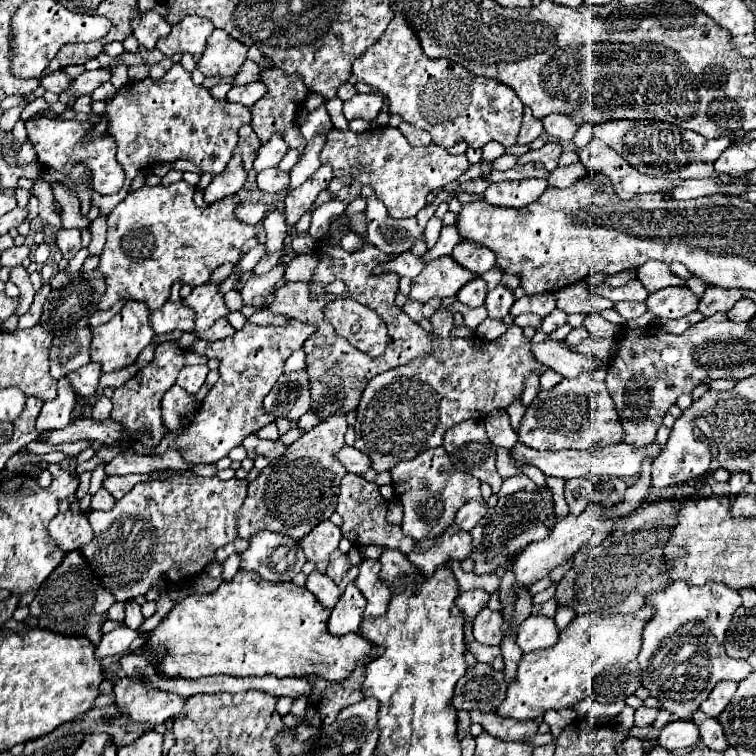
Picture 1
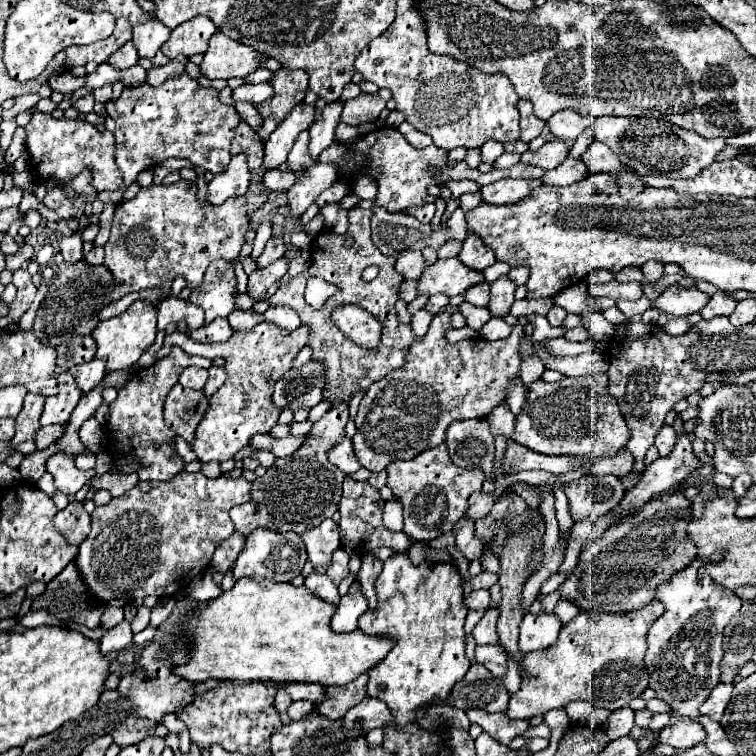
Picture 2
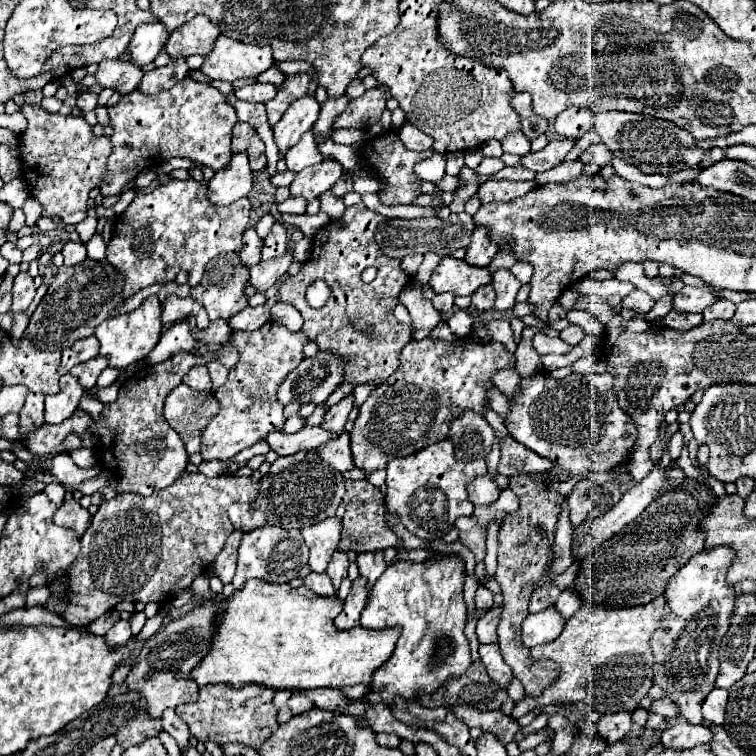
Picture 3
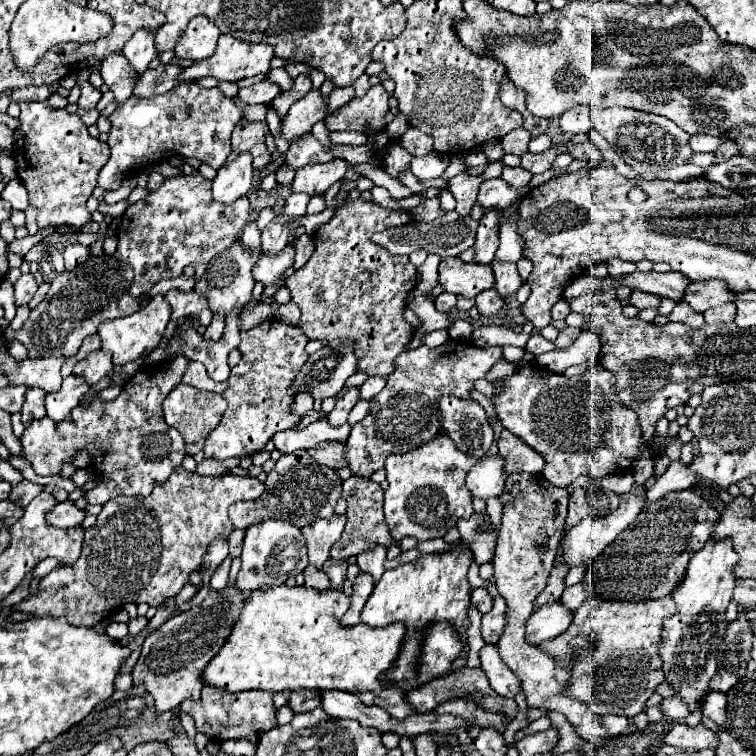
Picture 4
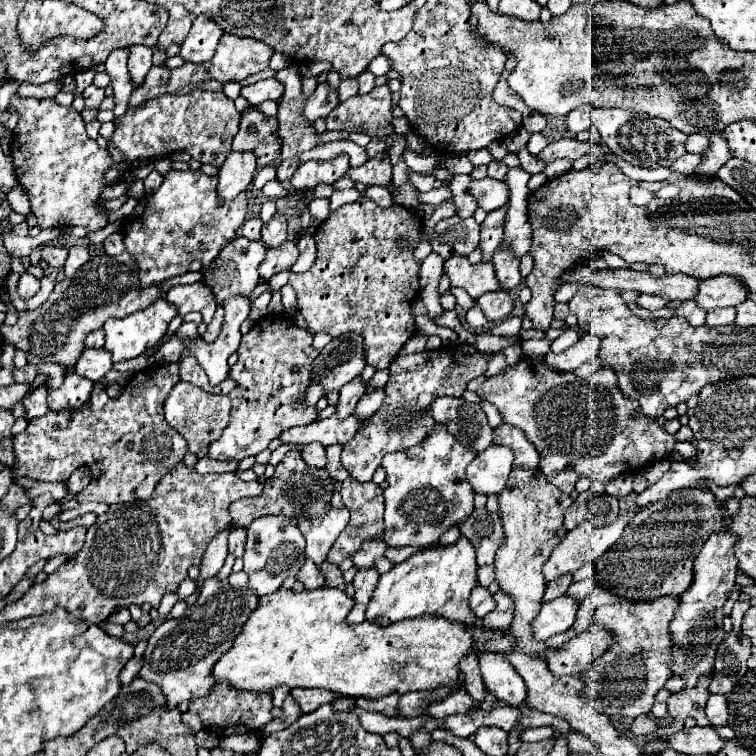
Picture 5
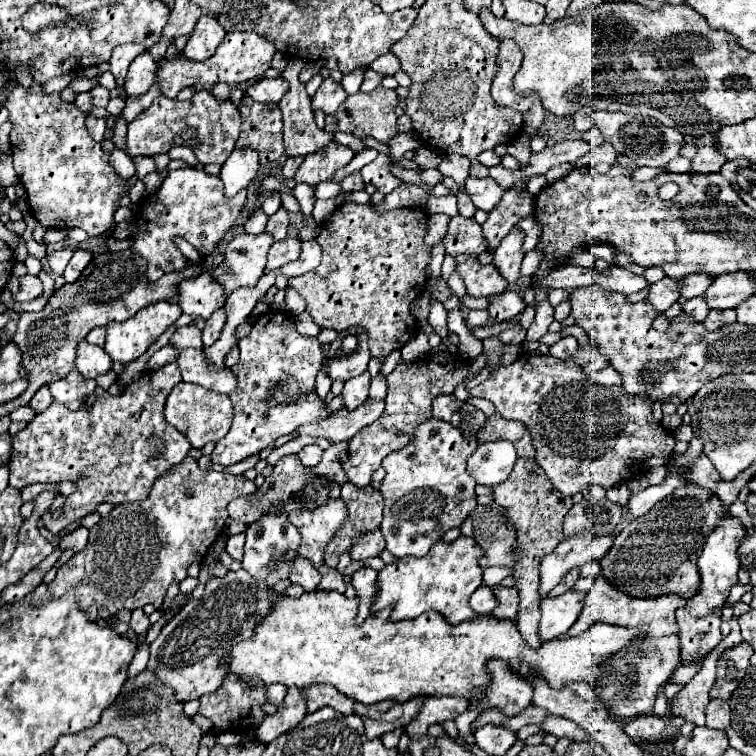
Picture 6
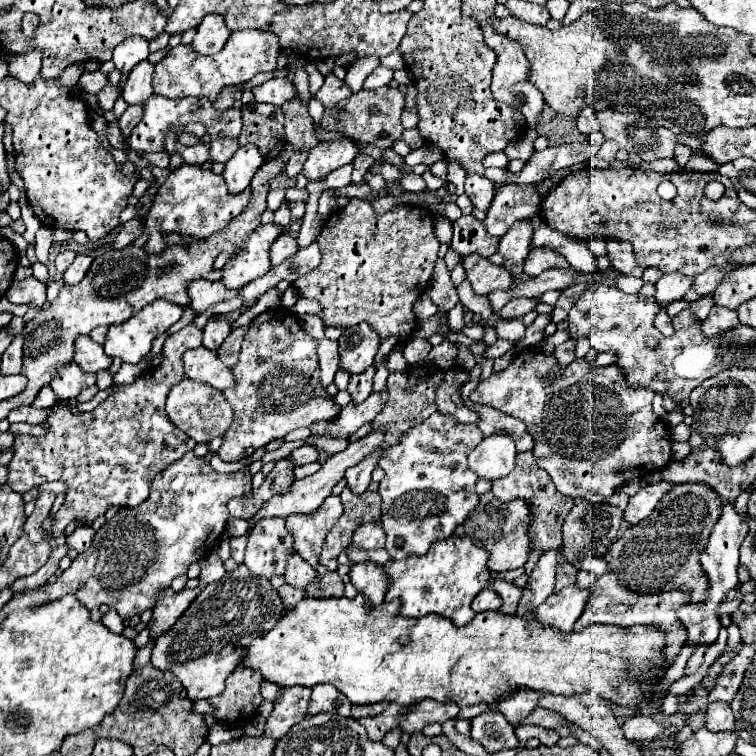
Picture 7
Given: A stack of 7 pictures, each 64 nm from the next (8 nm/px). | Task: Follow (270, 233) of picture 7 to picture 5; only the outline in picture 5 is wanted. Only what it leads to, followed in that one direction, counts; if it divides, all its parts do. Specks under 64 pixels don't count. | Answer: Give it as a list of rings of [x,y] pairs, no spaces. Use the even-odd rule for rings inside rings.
[[[240,236],[240,238],[232,240],[232,242],[228,242],[224,252],[220,252],[220,256],[208,266],[210,270],[204,272],[202,284],[208,286],[214,292],[218,304],[222,304],[224,300],[228,300],[230,296],[236,296],[236,294],[248,296],[248,294],[252,294],[252,290],[260,282],[260,276],[258,276],[256,268],[264,260],[264,254],[266,254],[266,246],[260,240],[250,242],[250,240]]]

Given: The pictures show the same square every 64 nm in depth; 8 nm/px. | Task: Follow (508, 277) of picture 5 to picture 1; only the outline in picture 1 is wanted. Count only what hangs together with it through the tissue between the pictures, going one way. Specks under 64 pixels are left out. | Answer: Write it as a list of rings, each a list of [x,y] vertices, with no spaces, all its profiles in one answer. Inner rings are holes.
[[[498,284],[492,292],[488,292],[486,302],[484,302],[484,306],[488,310],[488,318],[492,318],[492,320],[502,320],[510,312],[512,304],[514,304],[512,290],[508,290],[502,284]]]

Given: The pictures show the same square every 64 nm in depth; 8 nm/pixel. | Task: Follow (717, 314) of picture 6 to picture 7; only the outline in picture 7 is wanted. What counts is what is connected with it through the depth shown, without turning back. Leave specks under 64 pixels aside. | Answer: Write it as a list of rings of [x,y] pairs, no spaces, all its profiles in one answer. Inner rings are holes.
[[[714,306],[708,314],[708,318],[702,322],[702,332],[706,336],[714,336],[714,334],[720,334],[724,330],[730,330],[730,328],[736,328],[740,322],[738,322],[738,316],[734,310],[728,310],[728,308],[718,308]]]

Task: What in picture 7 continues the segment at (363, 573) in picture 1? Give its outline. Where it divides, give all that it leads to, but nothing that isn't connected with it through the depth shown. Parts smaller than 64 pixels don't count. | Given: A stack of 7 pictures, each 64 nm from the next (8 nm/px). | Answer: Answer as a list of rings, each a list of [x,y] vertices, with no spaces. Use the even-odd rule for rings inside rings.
[[[362,524],[352,538],[354,548],[358,550],[378,550],[384,548],[384,530],[380,524]]]

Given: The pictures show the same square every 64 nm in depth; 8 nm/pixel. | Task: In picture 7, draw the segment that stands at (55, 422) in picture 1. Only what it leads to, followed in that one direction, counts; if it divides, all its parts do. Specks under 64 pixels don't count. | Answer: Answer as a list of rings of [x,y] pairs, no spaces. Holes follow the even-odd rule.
[[[70,362],[66,368],[60,370],[60,376],[56,380],[50,382],[54,394],[58,396],[58,400],[68,402],[74,400],[84,388],[92,386],[96,382],[94,374],[86,374],[78,368],[76,362]]]

